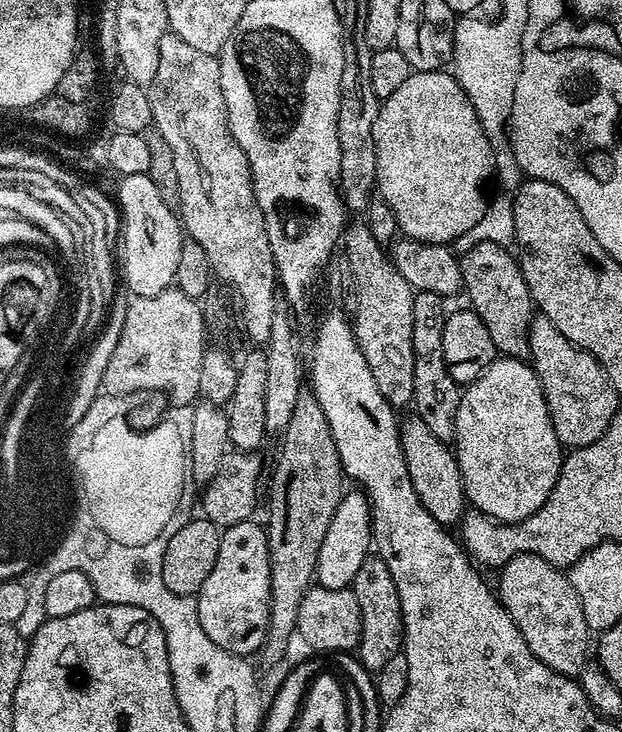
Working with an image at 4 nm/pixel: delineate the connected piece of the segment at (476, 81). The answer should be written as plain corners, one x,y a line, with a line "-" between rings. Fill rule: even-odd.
468,18
457,19
454,30
454,50
451,67
454,69
456,81
462,86
466,98
470,98
472,108
488,135
488,141
494,149
494,172
500,176
500,184
506,191
493,199
482,214
482,218
466,234
462,234
459,243
464,246
480,242
498,243
508,246
516,239
514,234
514,210
512,209
513,193
522,183
522,173
512,153
512,141
509,136
509,124
514,106
514,90
518,86
518,74
522,62
522,46
519,35
484,36
484,28
480,24
472,25

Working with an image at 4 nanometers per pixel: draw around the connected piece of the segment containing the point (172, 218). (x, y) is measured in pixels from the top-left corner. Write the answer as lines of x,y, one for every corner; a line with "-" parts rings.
130,174
129,176
119,177
118,183
120,185
116,188
116,196
120,199
120,220
124,225
120,228
120,258
118,254
118,264
122,269
124,267
124,278
122,274
122,284
129,288
129,293
132,296
153,296
158,294
162,290
173,287
174,281
176,279
176,271
178,270
178,258
182,251
182,246
185,242
185,237
182,235
182,224
178,219
177,213
171,212
166,208
165,203
162,202
160,195
158,194
157,187
154,186
154,182
147,174

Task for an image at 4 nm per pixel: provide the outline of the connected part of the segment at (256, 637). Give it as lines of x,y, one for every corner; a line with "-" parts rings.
251,519
221,531
214,570
210,570
206,582
202,582
195,595
202,630
206,630
208,637
222,646
222,650
245,658
255,657
255,652
257,655
264,647
272,602
268,533
263,523
256,523

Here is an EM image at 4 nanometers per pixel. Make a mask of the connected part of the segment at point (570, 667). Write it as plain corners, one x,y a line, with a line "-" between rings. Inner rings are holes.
518,554
499,569
500,588
498,599
514,618
518,630
526,638
526,646
550,670
563,676
579,677
589,663
586,614
582,614
582,602
574,590
571,579
561,569
555,568
546,558
534,554

